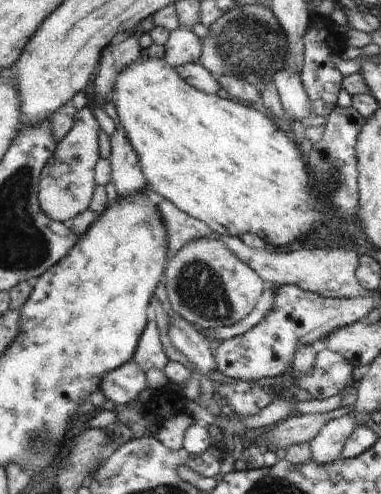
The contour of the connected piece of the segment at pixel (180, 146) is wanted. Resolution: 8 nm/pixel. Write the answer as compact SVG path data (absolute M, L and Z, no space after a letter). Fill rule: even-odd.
M142 54L141 58L131 64L131 68L121 72L117 76L119 80L115 82L115 90L113 90L114 106L118 114L117 121L125 128L133 148L137 150L139 158L143 164L143 172L149 181L148 188L160 194L165 199L169 199L173 204L176 204L181 210L187 214L202 220L212 228L217 234L223 236L232 236L239 238L245 233L255 234L266 244L271 246L285 248L293 242L303 240L311 232L321 230L323 226L327 226L333 218L333 210L331 206L325 206L316 198L312 186L313 174L308 168L306 161L303 161L303 156L299 146L296 146L289 136L285 133L285 127L279 124L273 118L265 117L261 112L252 108L251 105L245 106L237 100L228 100L220 98L217 95L210 95L204 91L197 90L197 87L189 86L188 82L173 68L165 59L162 58L149 58L147 54Z

